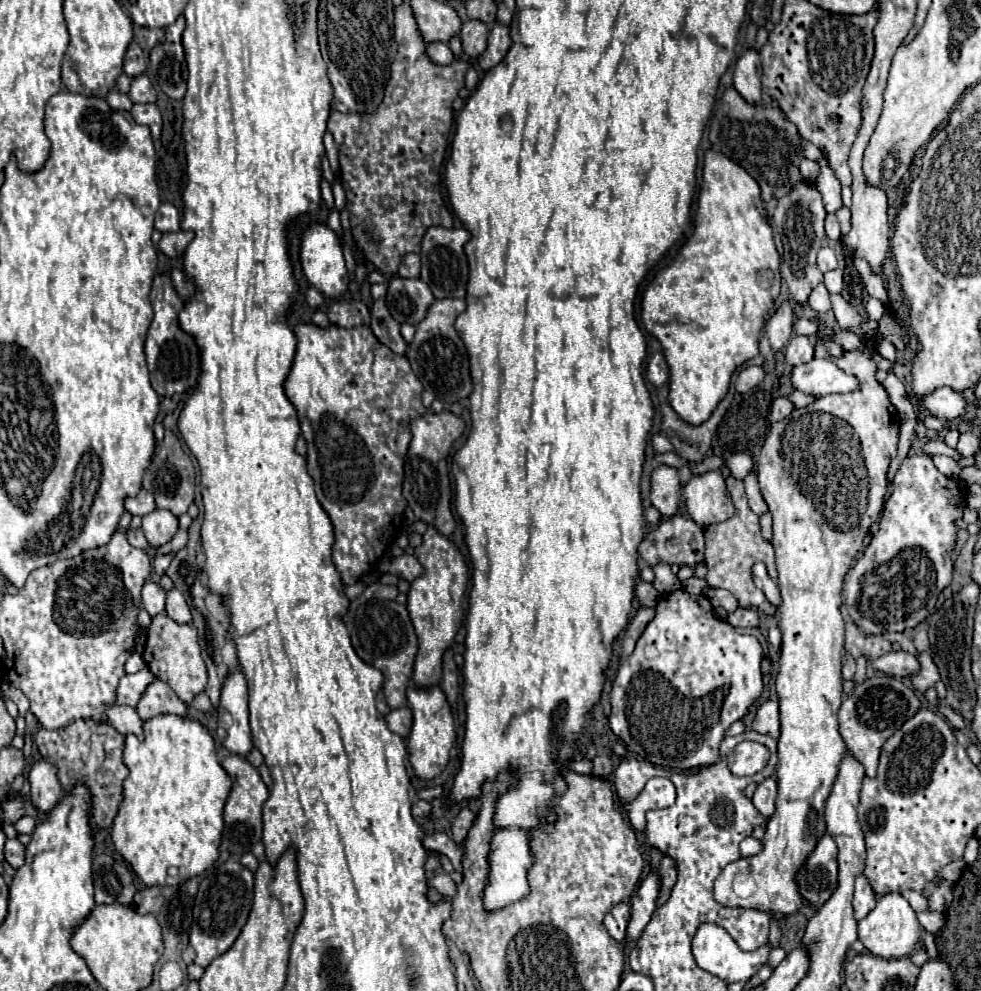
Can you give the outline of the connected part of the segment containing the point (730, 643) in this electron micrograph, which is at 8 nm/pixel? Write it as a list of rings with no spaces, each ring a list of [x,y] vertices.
[[[683,589],[669,593],[669,597],[659,601],[655,619],[647,625],[635,651],[617,671],[611,689],[609,727],[627,743],[629,751],[657,767],[683,771],[711,767],[719,761],[719,743],[729,725],[743,719],[761,697],[761,657],[763,649],[757,637],[747,631],[737,631],[727,621],[719,621],[703,595],[691,597]]]

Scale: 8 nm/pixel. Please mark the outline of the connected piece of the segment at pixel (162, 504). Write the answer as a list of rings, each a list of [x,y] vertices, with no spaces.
[[[165,429],[165,439],[157,447],[153,461],[151,461],[149,469],[145,471],[143,489],[147,489],[149,493],[155,495],[155,503],[159,509],[169,509],[171,513],[175,513],[179,517],[179,515],[187,513],[189,505],[193,503],[193,495],[195,495],[193,481],[195,481],[195,467],[191,465],[191,459],[181,451],[181,441],[177,439],[177,435],[171,429]]]

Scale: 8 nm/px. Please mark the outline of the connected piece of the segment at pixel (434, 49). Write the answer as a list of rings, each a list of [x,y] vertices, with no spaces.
[[[441,41],[429,43],[427,45],[427,53],[429,53],[431,61],[435,61],[439,65],[449,65],[455,59],[453,53],[451,53],[451,49],[449,49],[449,45],[447,43],[441,43]]]

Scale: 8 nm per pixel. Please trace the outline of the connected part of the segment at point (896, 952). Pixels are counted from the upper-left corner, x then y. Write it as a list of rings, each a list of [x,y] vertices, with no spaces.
[[[887,893],[877,899],[875,909],[859,921],[859,941],[865,945],[865,949],[877,957],[905,957],[909,955],[921,937],[921,925],[915,917],[915,911],[911,905],[903,899],[901,893]]]

